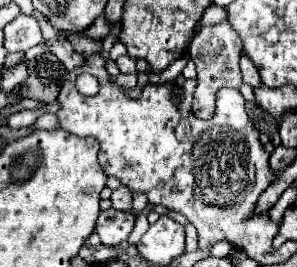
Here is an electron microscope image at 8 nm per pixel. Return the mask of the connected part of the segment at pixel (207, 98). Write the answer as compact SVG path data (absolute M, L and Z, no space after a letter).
M224 20L218 26L204 26L196 38L190 44L190 58L196 64L198 70L198 86L194 92L194 104L192 112L196 118L208 120L214 116L216 108L216 94L220 88L240 88L242 86L242 72L240 72L240 56L242 56L242 46L238 34L232 30L232 26Z

